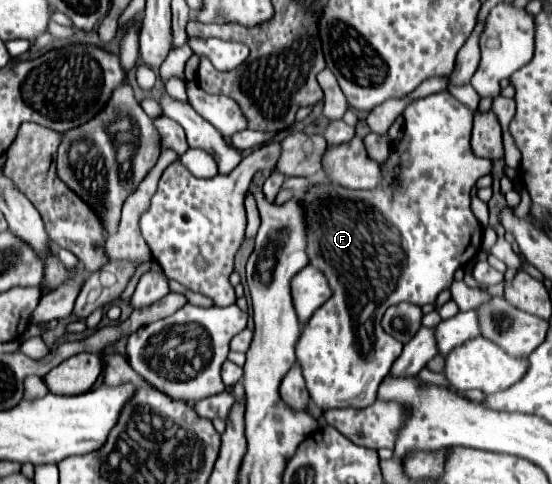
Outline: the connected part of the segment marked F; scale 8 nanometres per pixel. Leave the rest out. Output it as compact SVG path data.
M447 90L445 92L439 92L439 94L431 94L423 100L415 100L411 102L405 112L403 112L403 118L405 118L405 128L403 128L403 138L399 142L395 142L391 146L391 156L389 156L389 162L383 166L383 180L381 180L381 188L377 190L349 190L349 188L343 188L339 184L333 184L333 182L319 182L315 184L307 194L303 194L303 206L305 206L305 216L309 220L309 246L307 246L307 252L309 252L309 264L317 266L329 280L329 286L333 290L333 296L305 322L303 326L303 334L297 342L297 362L301 364L303 368L303 378L307 382L307 390L309 390L309 396L311 400L325 412L325 410L331 410L331 408L365 408L369 404L373 404L377 400L377 388L381 384L381 380L389 374L389 368L391 364L401 356L401 348L403 344L395 338L389 338L387 334L383 334L383 328L381 328L381 316L383 312L393 306L393 304L399 304L400 302L410 302L417 306L423 306L423 304L435 304L437 296L441 290L449 288L453 284L453 276L455 276L455 270L465 266L467 262L471 262L477 252L481 250L481 236L483 236L483 226L479 224L479 220L475 218L475 214L471 212L471 206L469 206L469 194L471 194L471 188L475 186L475 182L489 174L491 168L493 168L493 162L491 160L485 160L485 158L477 158L473 152L471 152L471 146L469 146L469 140L471 140L471 126L473 126L473 112L463 106L459 100L455 100Z

